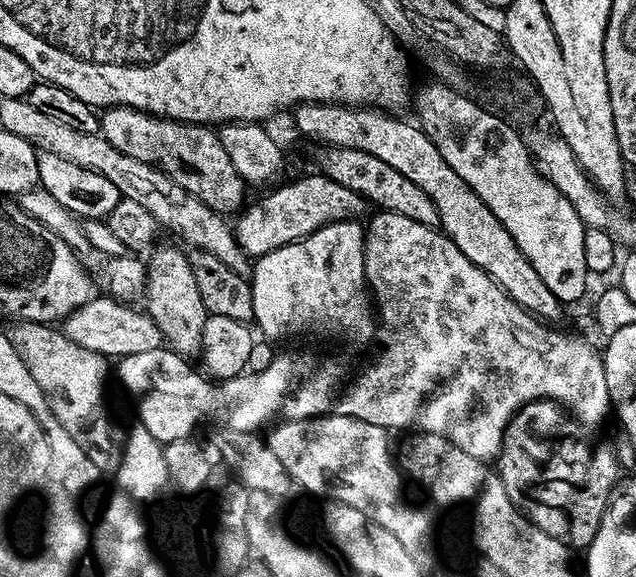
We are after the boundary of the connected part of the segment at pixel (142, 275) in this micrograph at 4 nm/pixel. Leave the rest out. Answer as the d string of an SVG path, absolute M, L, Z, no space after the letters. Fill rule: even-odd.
M42 188L27 190L23 194L18 195L17 204L25 212L29 212L29 216L33 216L37 220L41 220L41 224L45 224L45 228L49 228L57 236L61 236L61 240L65 240L65 244L69 244L69 248L75 251L75 254L82 262L88 274L91 275L94 285L99 286L104 295L119 299L120 302L128 304L134 303L143 298L143 285L147 283L147 272L142 261L139 262L138 257L127 256L131 258L118 258L117 255L107 255L105 251L98 250L93 243L87 239L87 234L82 230L80 219L74 214L70 214L65 208L61 208L61 204L57 204L57 200L53 200L53 196L49 196L49 192L45 192Z

